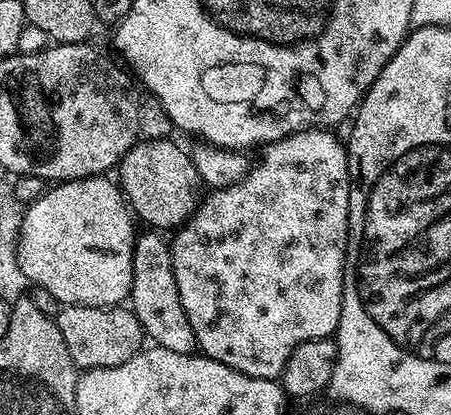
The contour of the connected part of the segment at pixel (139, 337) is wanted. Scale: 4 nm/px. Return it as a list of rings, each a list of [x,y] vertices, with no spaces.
[[[66,305],[56,318],[56,322],[60,334],[64,336],[64,345],[68,345],[68,353],[74,366],[79,369],[124,365],[124,361],[137,355],[144,347],[144,334],[140,321],[132,310],[122,305],[117,307]]]

